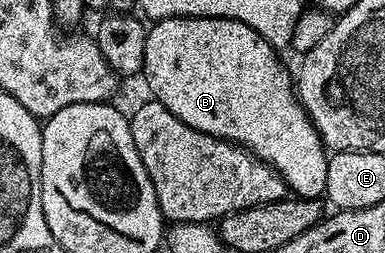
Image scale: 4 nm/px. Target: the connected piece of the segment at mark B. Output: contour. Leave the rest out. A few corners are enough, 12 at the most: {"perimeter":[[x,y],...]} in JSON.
{"perimeter":[[169,17],[142,73],[180,123],[326,191],[328,150],[252,27]]}

